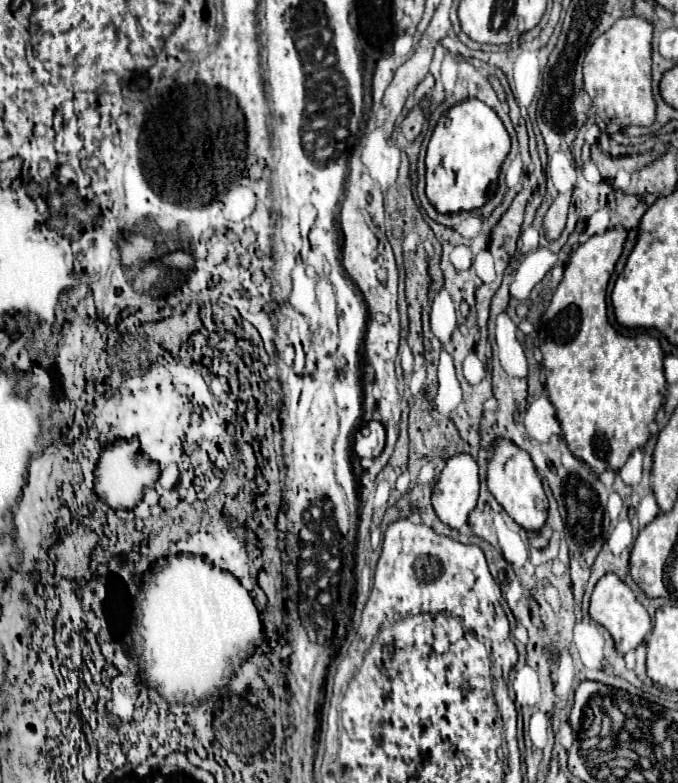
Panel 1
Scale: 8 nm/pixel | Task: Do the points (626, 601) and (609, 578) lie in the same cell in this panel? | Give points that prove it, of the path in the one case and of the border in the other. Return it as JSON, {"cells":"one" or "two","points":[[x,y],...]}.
{"cells":"one","points":[[627,600]]}

